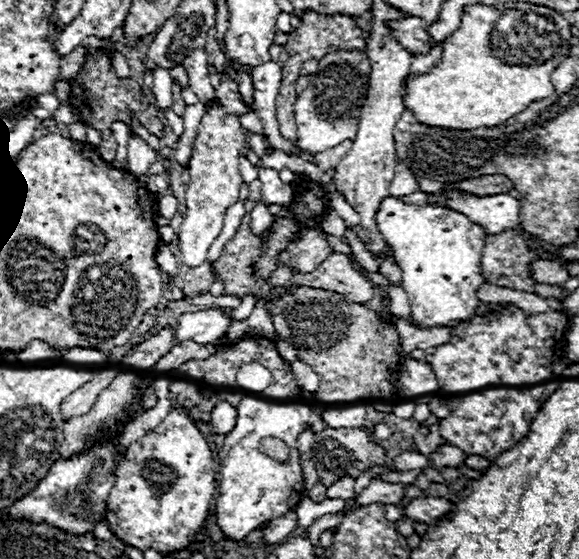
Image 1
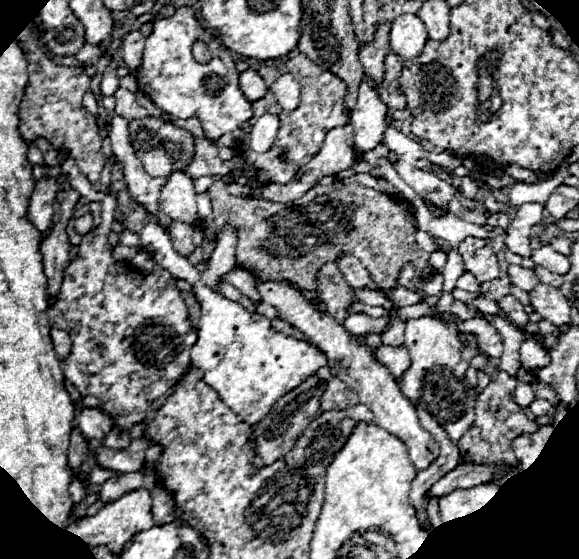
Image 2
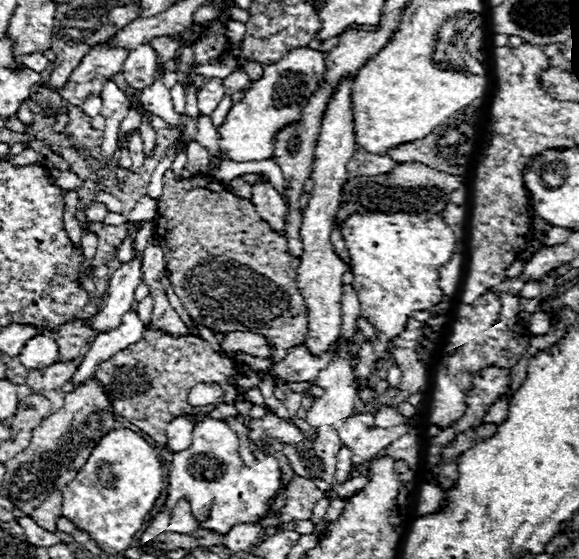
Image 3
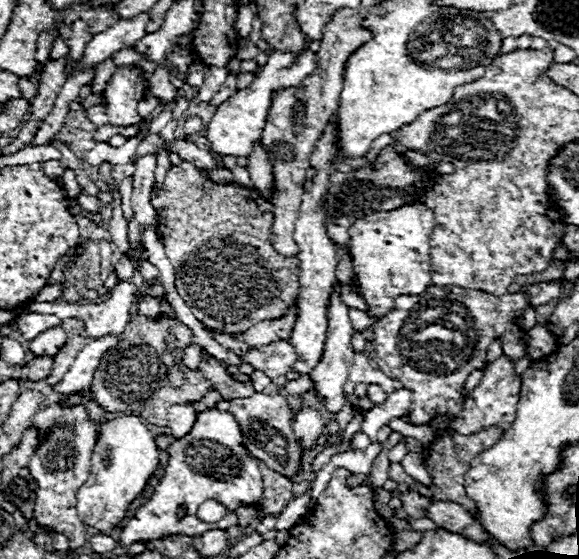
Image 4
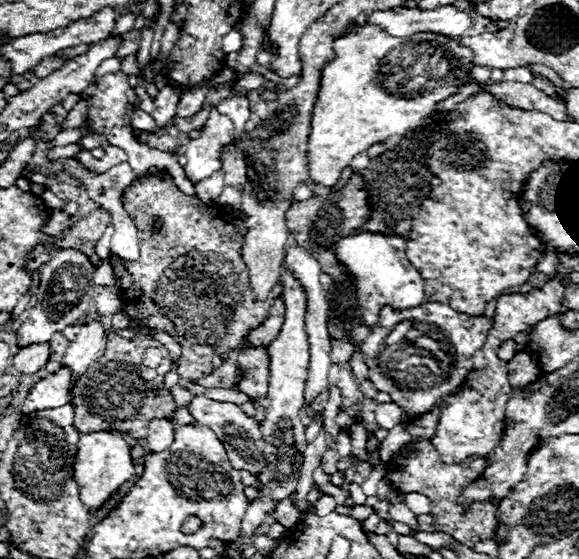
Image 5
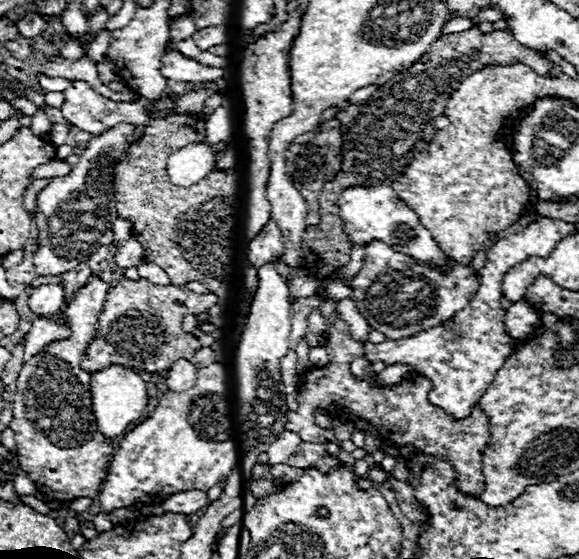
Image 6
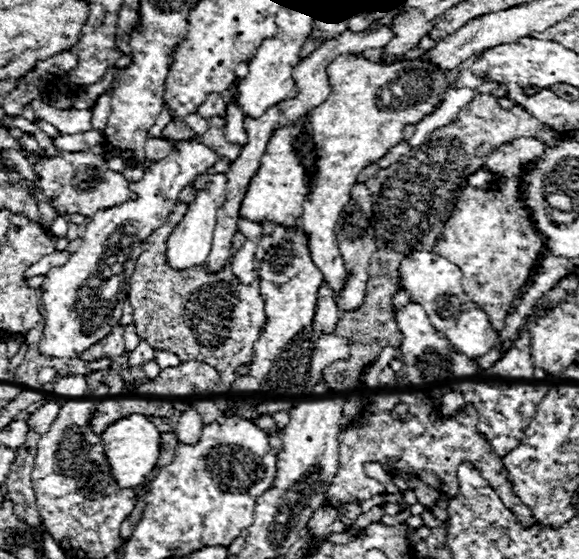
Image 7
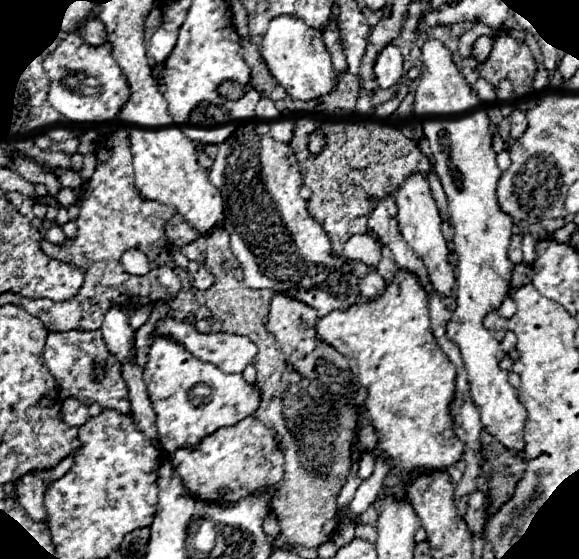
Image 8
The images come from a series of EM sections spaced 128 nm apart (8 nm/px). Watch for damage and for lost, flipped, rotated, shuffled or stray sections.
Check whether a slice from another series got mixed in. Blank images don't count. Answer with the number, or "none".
none

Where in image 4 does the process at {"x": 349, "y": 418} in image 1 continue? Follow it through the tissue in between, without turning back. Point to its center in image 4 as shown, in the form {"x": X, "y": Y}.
{"x": 330, "y": 377}

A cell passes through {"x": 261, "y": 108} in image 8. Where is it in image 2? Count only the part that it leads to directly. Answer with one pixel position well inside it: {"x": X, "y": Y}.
{"x": 252, "y": 85}

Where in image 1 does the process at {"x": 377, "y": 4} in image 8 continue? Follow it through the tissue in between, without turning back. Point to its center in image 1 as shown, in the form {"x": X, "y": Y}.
{"x": 206, "y": 327}

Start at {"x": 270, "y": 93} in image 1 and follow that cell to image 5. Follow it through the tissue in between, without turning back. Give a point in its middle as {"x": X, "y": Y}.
{"x": 192, "y": 100}

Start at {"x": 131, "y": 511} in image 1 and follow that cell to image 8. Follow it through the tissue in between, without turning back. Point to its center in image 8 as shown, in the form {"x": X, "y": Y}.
{"x": 294, "y": 54}

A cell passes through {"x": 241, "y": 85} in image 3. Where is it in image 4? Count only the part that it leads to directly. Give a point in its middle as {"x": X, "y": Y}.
{"x": 227, "y": 91}

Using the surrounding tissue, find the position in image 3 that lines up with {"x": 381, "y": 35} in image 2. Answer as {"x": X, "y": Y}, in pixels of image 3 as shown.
{"x": 57, "y": 374}

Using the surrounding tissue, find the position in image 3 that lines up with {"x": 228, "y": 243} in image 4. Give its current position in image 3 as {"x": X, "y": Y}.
{"x": 222, "y": 250}

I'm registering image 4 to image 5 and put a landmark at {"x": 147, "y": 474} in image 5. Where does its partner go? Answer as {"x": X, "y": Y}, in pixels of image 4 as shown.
{"x": 165, "y": 456}

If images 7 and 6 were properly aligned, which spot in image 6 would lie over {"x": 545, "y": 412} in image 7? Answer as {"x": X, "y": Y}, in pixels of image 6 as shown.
{"x": 503, "y": 376}

